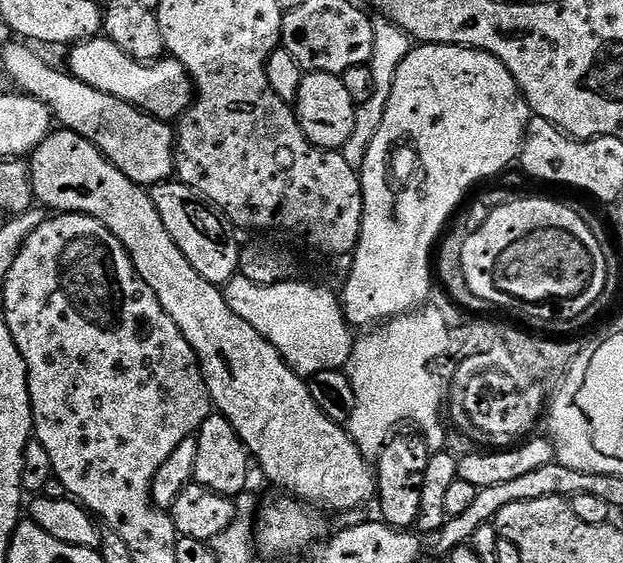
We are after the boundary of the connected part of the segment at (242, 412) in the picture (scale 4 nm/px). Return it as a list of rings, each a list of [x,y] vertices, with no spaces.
[[[63,128],[53,129],[48,138],[42,140],[42,144],[30,156],[30,169],[32,172],[32,187],[36,193],[36,202],[41,207],[61,214],[89,214],[90,217],[97,218],[119,240],[122,248],[126,248],[126,252],[130,256],[138,276],[147,284],[150,292],[154,292],[154,296],[158,296],[158,304],[162,304],[166,316],[170,316],[170,320],[174,320],[174,324],[178,324],[178,332],[182,332],[182,336],[186,336],[190,348],[194,348],[196,359],[200,361],[200,371],[208,389],[211,405],[215,407],[223,418],[230,420],[234,432],[238,432],[238,436],[244,441],[244,447],[248,449],[255,465],[256,462],[260,465],[261,472],[280,489],[277,491],[298,498],[301,502],[309,503],[317,508],[329,506],[332,510],[356,510],[363,502],[373,501],[376,498],[376,480],[373,467],[367,459],[360,455],[360,450],[354,444],[351,434],[348,433],[341,423],[330,420],[325,416],[322,408],[318,408],[318,404],[314,404],[314,396],[310,396],[310,388],[307,381],[301,375],[295,374],[286,364],[286,360],[282,360],[280,353],[265,338],[258,336],[258,332],[254,332],[254,328],[250,328],[250,324],[246,324],[246,320],[242,320],[242,316],[238,316],[238,312],[234,312],[234,308],[230,308],[230,304],[226,304],[223,289],[210,284],[210,280],[206,280],[202,276],[198,276],[198,272],[194,272],[194,264],[190,264],[190,260],[186,260],[186,256],[182,256],[182,248],[178,248],[178,244],[174,244],[173,238],[170,237],[170,232],[166,232],[166,224],[162,224],[162,216],[158,216],[158,208],[154,208],[154,200],[145,187],[139,186],[137,182],[127,178],[98,147],[90,144],[90,140],[78,136],[73,130],[65,130]]]

